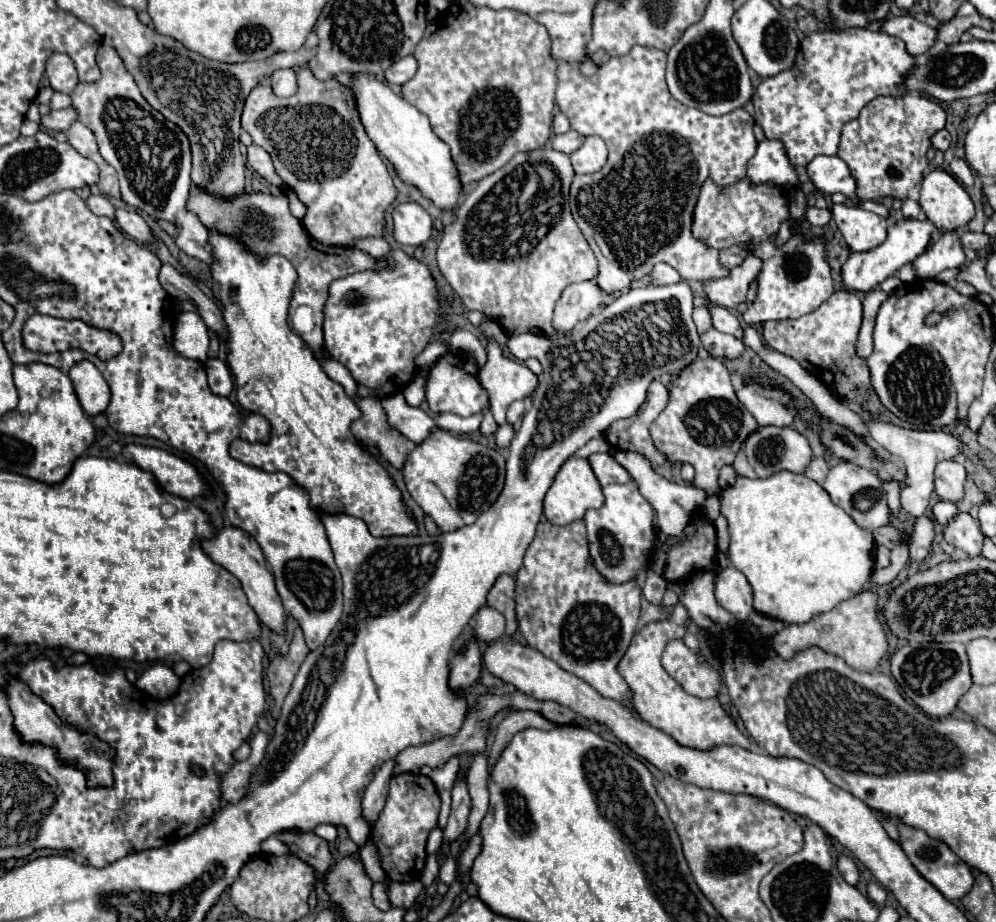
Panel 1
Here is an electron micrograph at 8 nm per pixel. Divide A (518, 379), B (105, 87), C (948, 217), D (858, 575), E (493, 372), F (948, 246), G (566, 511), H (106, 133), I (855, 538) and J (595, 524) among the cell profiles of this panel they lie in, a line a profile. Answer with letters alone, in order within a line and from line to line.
A E
B H
C
D I
F
G
J

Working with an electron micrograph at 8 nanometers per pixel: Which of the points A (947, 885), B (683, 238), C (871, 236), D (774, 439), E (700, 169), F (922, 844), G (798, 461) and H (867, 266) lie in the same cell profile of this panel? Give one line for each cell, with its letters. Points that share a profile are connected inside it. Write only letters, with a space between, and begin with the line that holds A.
A F
B E
C
D G
H

